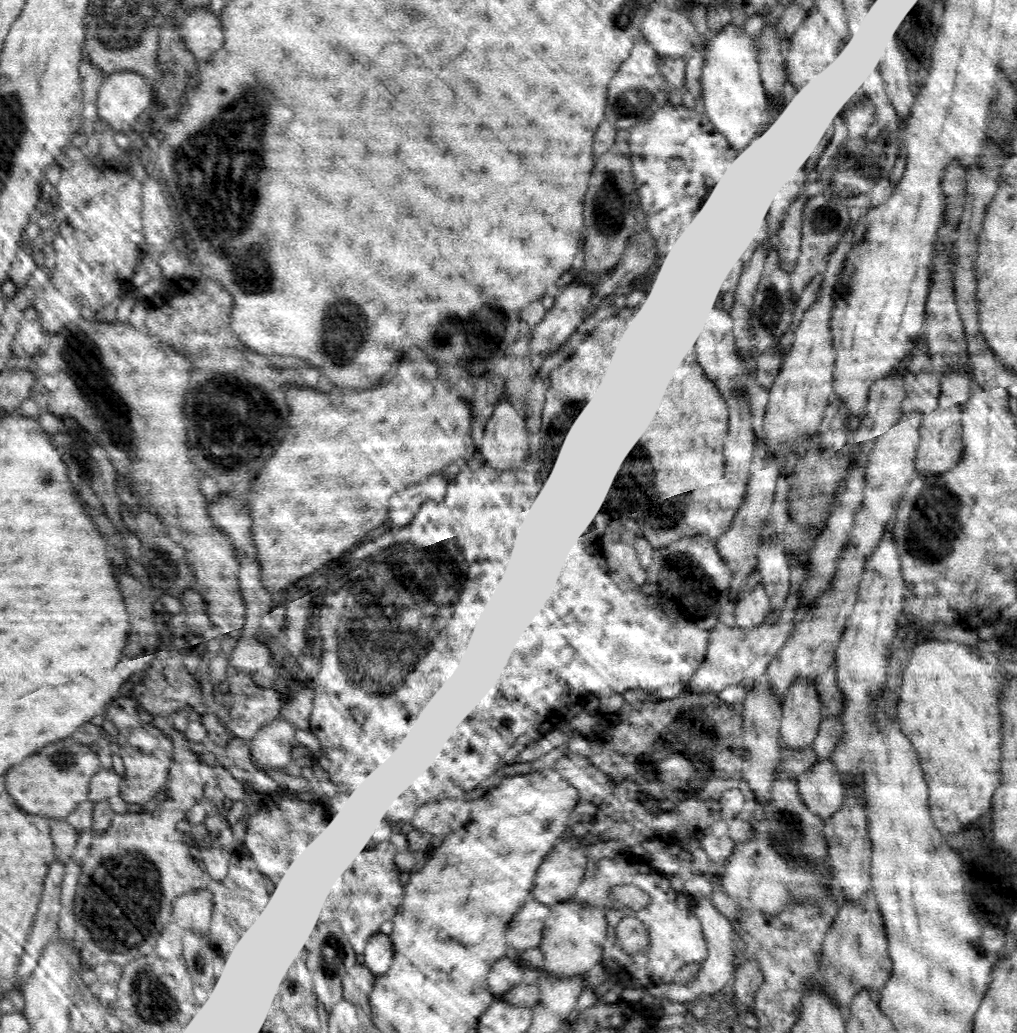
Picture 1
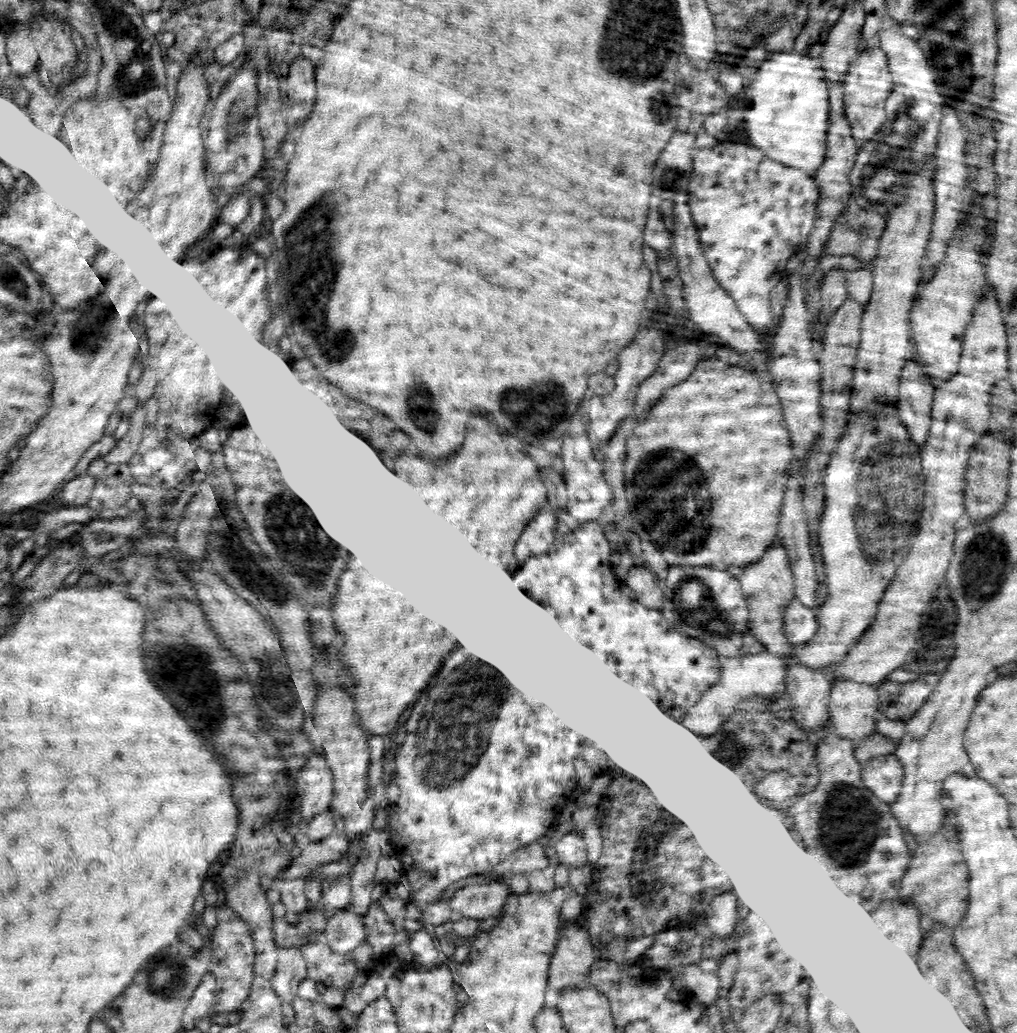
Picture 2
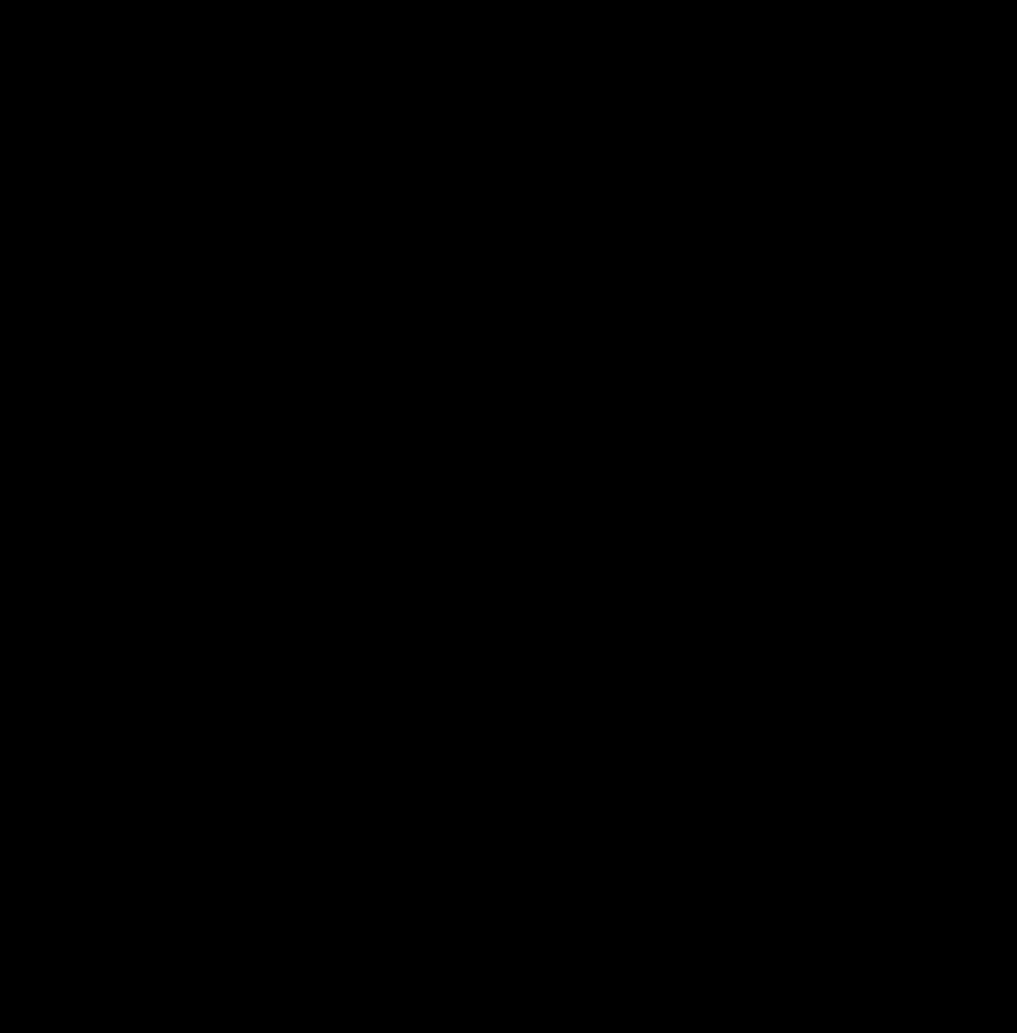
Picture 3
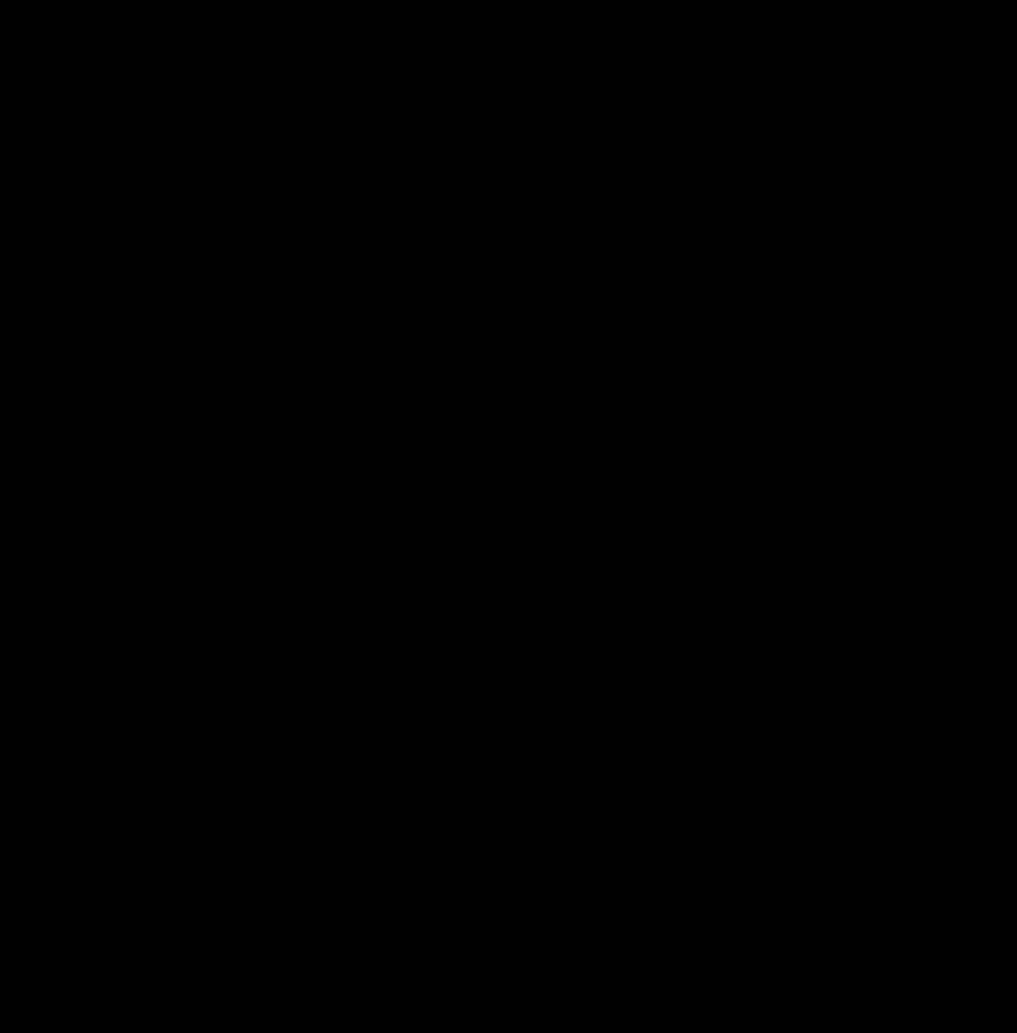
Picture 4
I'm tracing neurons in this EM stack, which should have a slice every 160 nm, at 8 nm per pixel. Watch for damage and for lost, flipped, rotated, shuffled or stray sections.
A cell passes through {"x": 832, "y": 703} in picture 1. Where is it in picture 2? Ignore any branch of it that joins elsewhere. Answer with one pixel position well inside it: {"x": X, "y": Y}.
{"x": 900, "y": 701}

